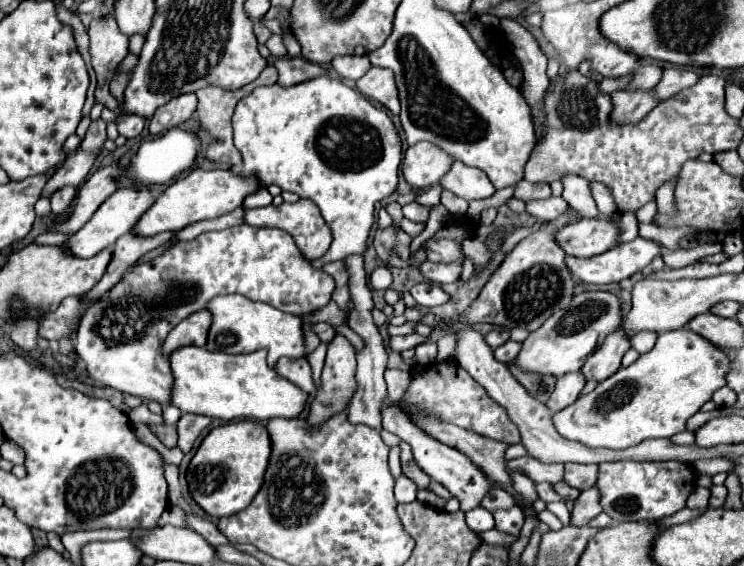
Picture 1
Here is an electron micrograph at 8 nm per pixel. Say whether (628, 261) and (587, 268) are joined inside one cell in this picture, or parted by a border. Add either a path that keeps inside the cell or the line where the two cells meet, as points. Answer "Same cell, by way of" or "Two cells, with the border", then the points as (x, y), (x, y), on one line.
Same cell, by way of (614, 264)

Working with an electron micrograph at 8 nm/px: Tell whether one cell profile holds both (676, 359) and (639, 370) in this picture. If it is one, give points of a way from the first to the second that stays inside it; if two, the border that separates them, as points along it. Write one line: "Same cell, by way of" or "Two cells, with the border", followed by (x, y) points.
Same cell, by way of (658, 360)

